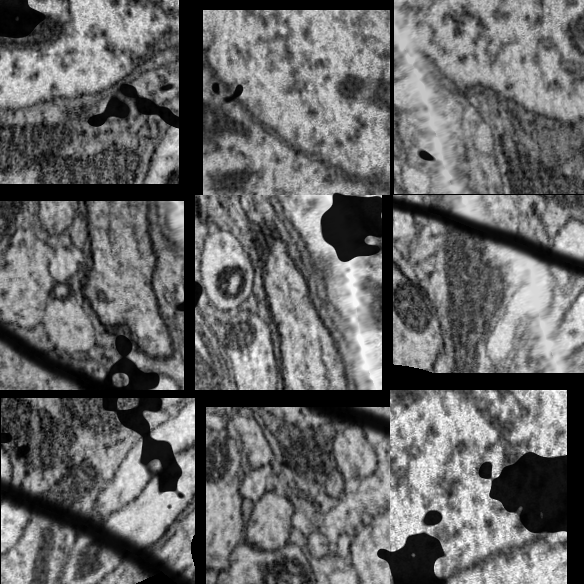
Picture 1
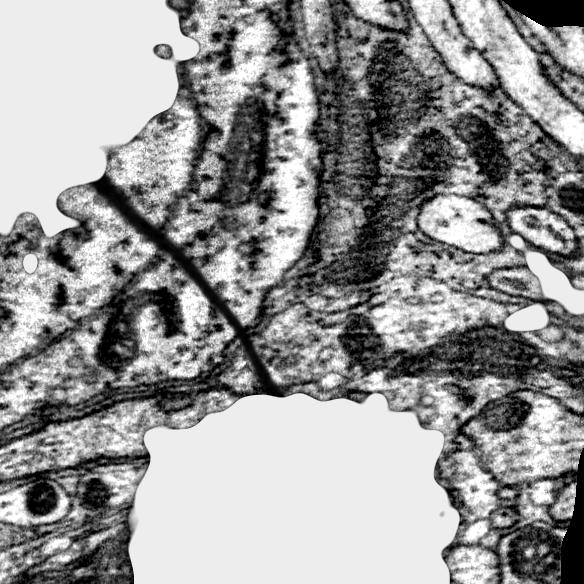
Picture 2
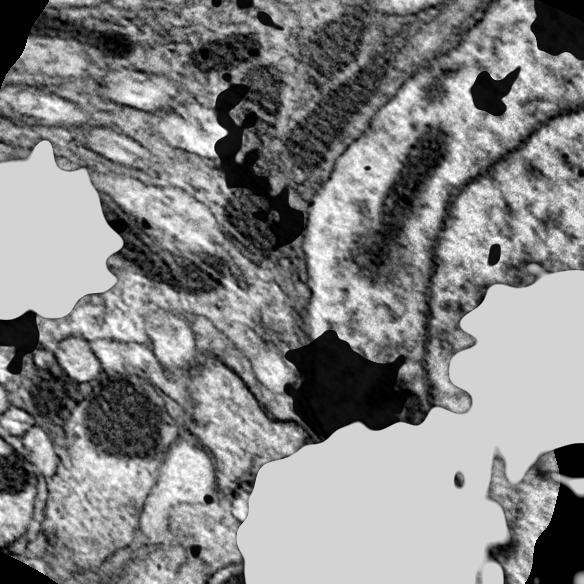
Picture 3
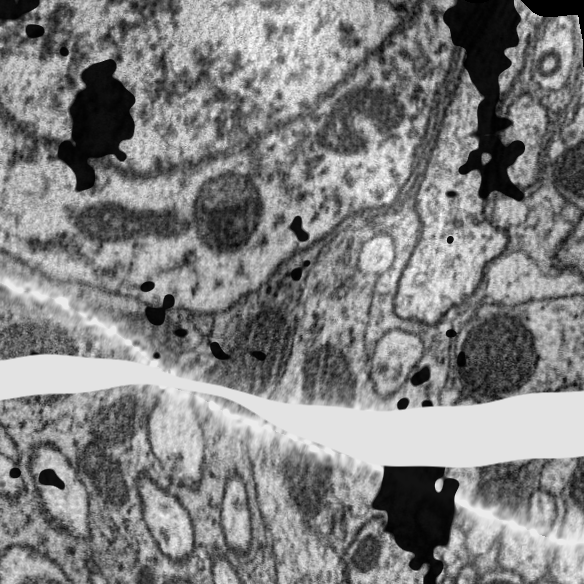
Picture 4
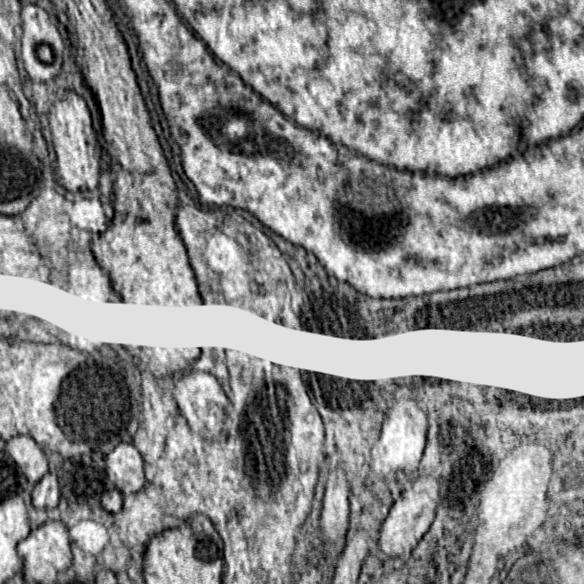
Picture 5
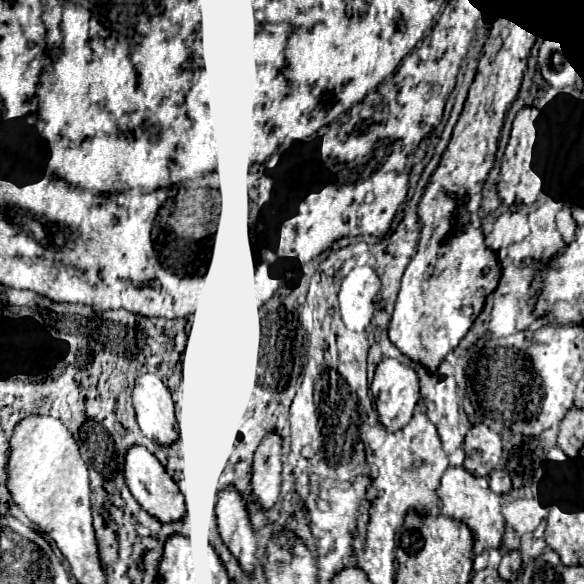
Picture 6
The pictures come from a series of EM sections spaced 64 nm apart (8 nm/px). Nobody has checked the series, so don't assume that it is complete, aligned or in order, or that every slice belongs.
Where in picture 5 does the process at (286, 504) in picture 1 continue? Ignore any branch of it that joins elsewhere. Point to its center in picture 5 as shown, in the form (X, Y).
(46, 551)

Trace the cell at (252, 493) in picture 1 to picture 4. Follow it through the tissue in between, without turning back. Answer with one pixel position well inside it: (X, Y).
(541, 508)

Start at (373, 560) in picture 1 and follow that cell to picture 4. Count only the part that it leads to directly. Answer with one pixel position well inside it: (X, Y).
(387, 575)

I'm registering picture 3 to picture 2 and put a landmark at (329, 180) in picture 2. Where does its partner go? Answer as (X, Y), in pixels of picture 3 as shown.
(324, 166)

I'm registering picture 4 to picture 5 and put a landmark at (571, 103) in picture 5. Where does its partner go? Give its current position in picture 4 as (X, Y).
(25, 104)

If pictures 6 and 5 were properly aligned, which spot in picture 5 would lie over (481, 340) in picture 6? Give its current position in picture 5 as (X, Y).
(110, 359)

